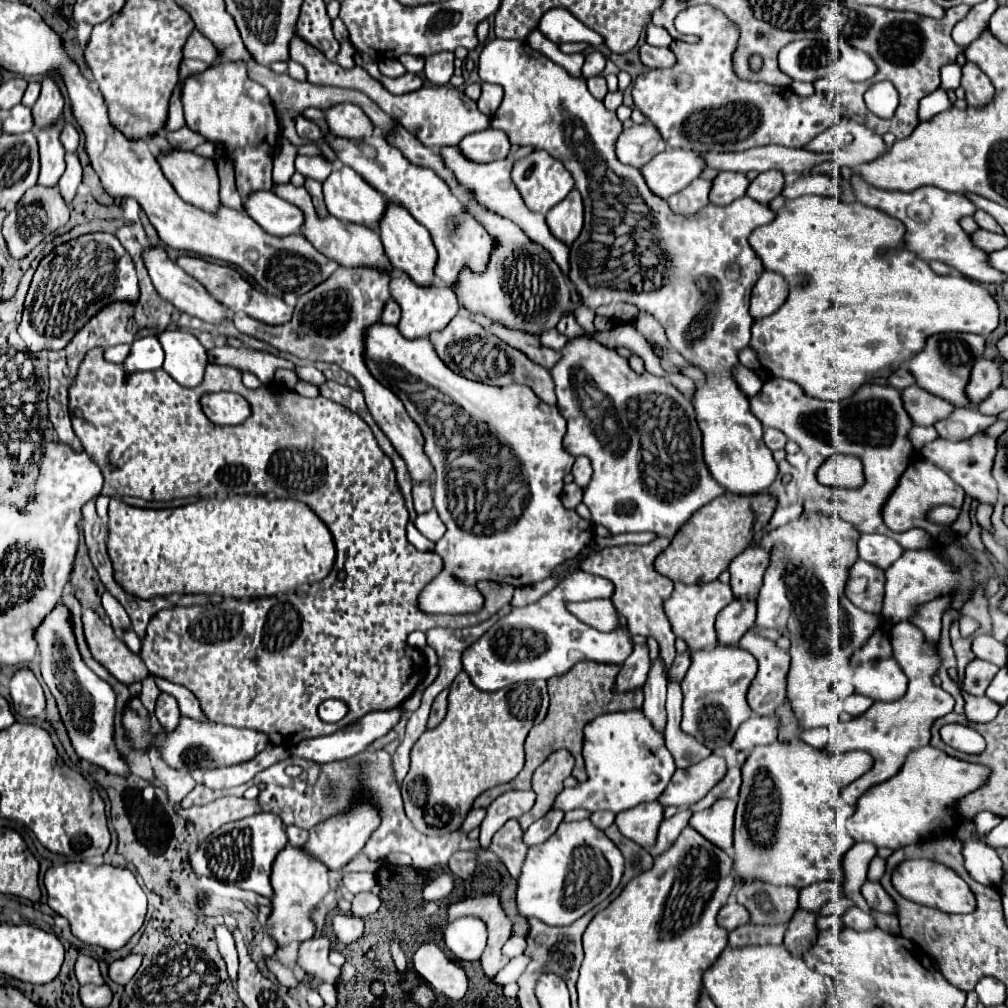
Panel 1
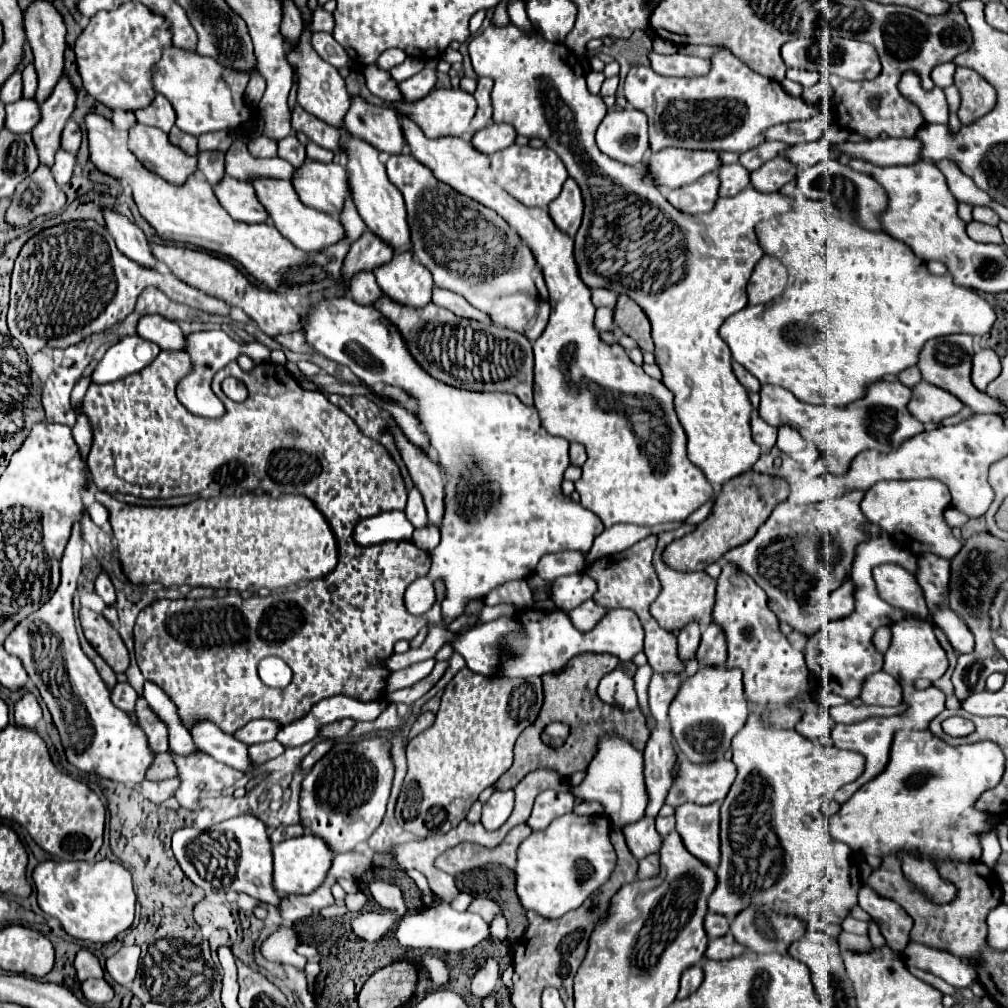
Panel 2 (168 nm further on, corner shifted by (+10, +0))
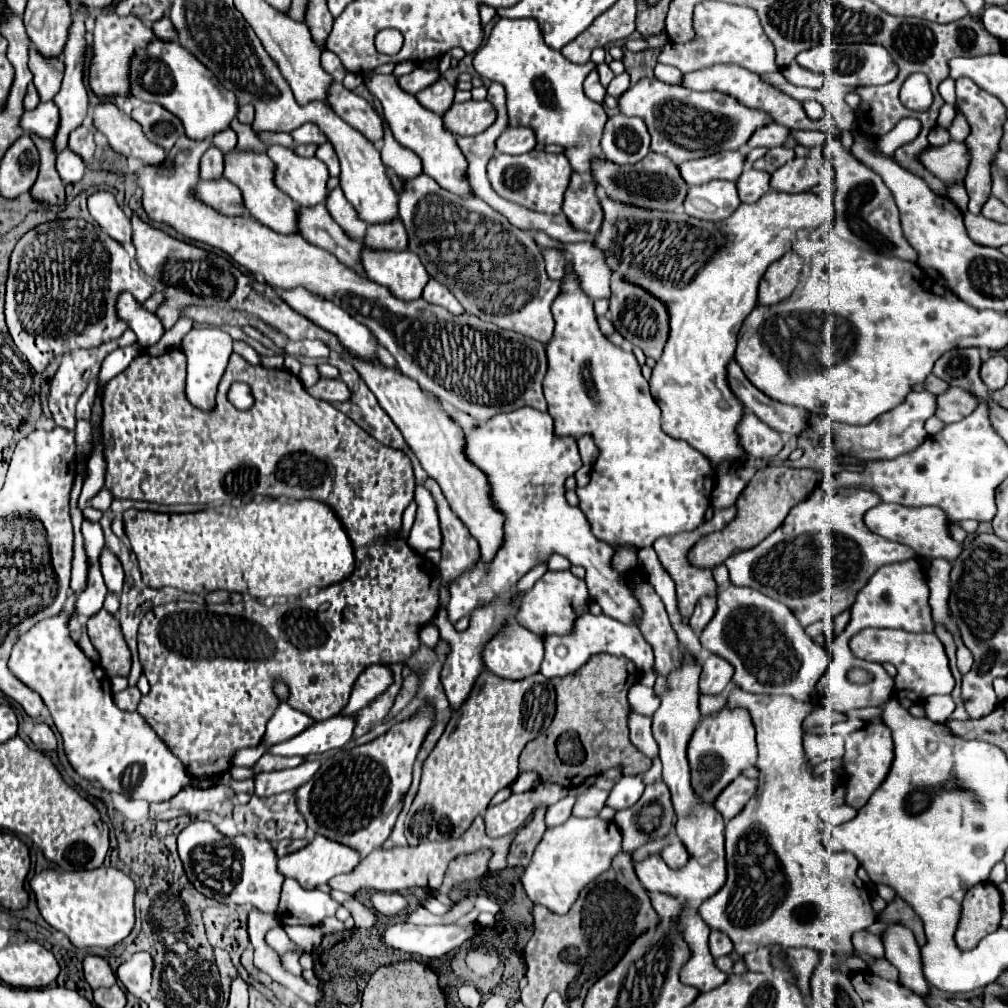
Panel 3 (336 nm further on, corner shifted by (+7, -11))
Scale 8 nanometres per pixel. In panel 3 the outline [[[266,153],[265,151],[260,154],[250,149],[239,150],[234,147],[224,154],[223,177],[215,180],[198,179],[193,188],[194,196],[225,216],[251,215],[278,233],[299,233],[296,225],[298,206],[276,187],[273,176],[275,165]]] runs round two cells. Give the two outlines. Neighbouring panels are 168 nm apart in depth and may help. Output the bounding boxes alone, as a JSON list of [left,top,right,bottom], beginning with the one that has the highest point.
[[223,147,299,235],[193,177,249,216]]

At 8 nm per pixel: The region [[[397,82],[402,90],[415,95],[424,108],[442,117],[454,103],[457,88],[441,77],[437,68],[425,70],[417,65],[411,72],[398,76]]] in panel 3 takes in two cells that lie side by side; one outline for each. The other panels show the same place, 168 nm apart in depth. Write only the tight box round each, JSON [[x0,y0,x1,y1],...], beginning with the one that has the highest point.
[[397,65,441,95],[415,77,456,117]]

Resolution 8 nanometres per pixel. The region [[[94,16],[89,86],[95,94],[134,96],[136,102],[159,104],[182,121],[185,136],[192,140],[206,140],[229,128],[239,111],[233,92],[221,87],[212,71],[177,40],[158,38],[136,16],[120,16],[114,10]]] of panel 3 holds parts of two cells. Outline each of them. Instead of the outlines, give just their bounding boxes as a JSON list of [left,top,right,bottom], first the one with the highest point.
[[89,11,155,97],[129,36,239,140]]

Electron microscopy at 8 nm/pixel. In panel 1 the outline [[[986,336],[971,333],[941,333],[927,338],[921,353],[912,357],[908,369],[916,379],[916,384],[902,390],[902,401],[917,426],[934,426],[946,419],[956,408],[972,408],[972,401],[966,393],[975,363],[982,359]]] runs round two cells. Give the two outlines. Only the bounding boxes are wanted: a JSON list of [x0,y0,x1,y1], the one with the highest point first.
[[908,333,986,408],[902,384,956,426]]

